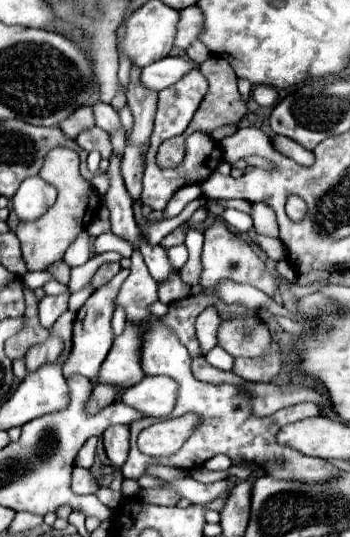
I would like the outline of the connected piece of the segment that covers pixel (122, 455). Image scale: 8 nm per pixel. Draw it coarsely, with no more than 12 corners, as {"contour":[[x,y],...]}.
{"contour":[[130,425],[104,431],[108,459],[122,467],[130,449]]}

